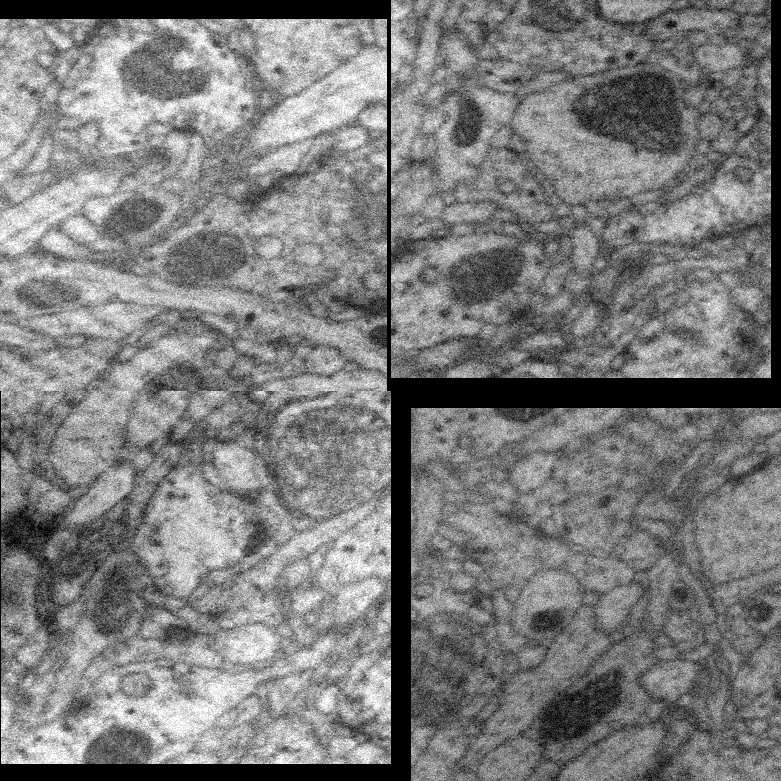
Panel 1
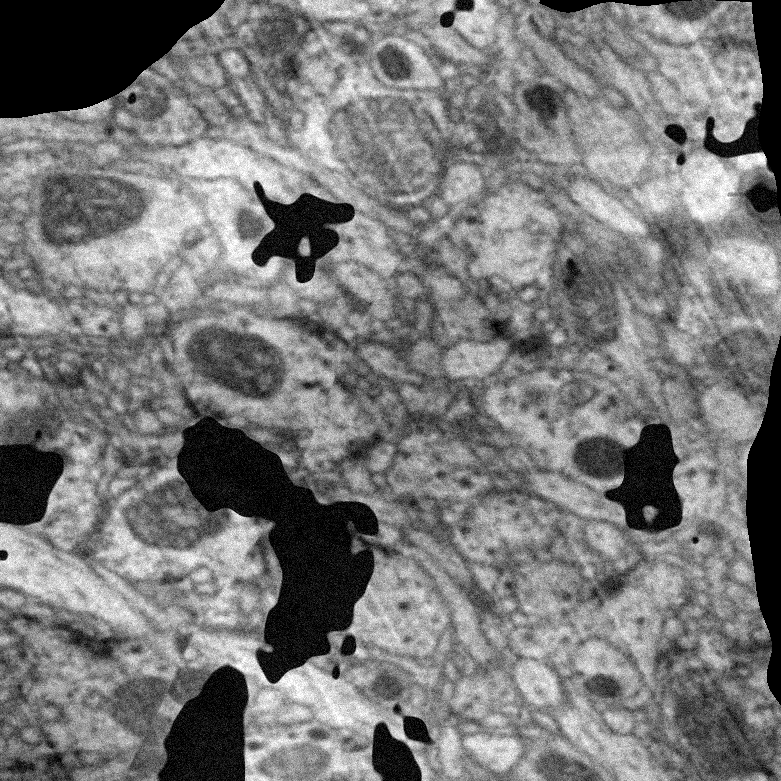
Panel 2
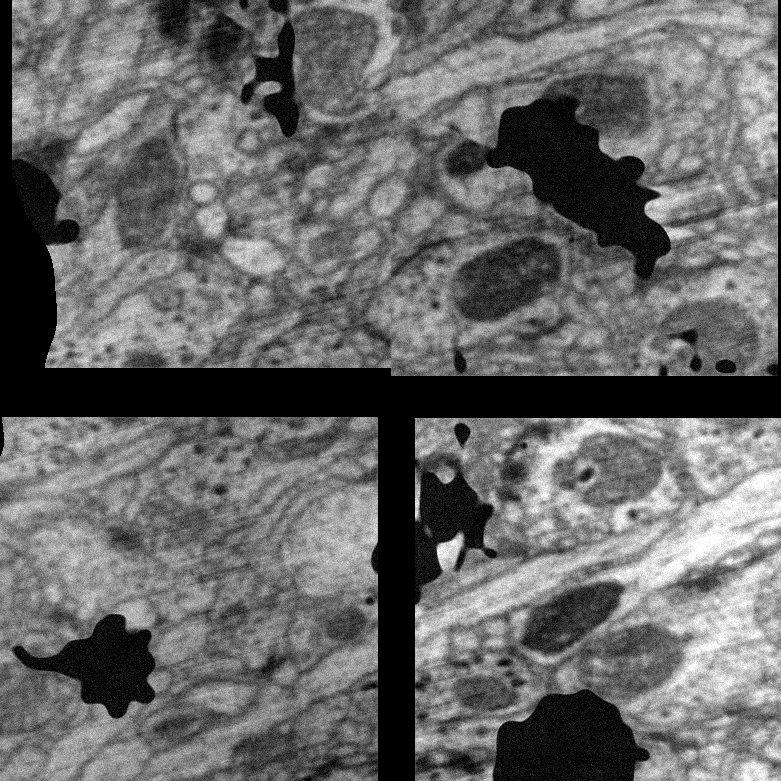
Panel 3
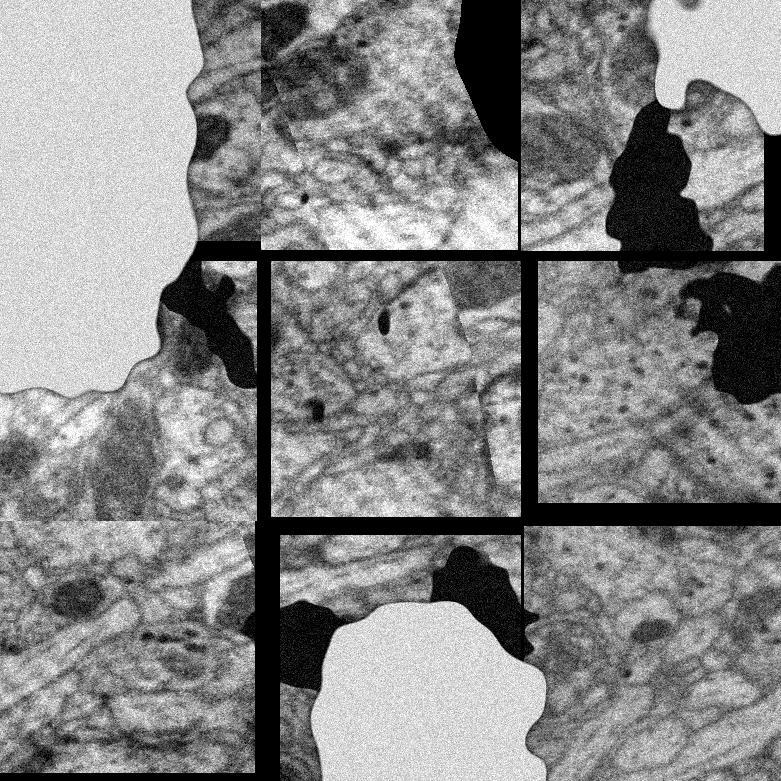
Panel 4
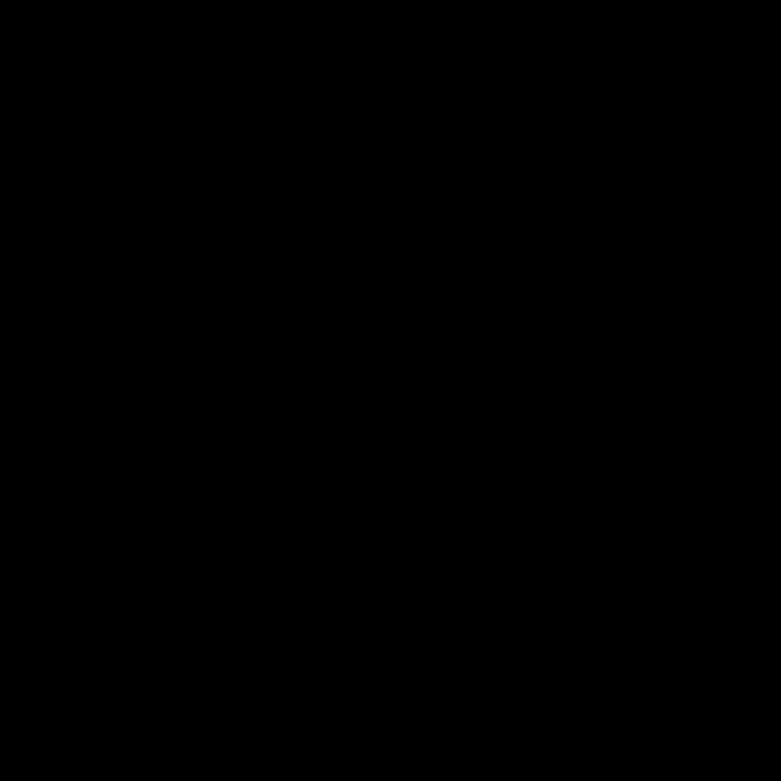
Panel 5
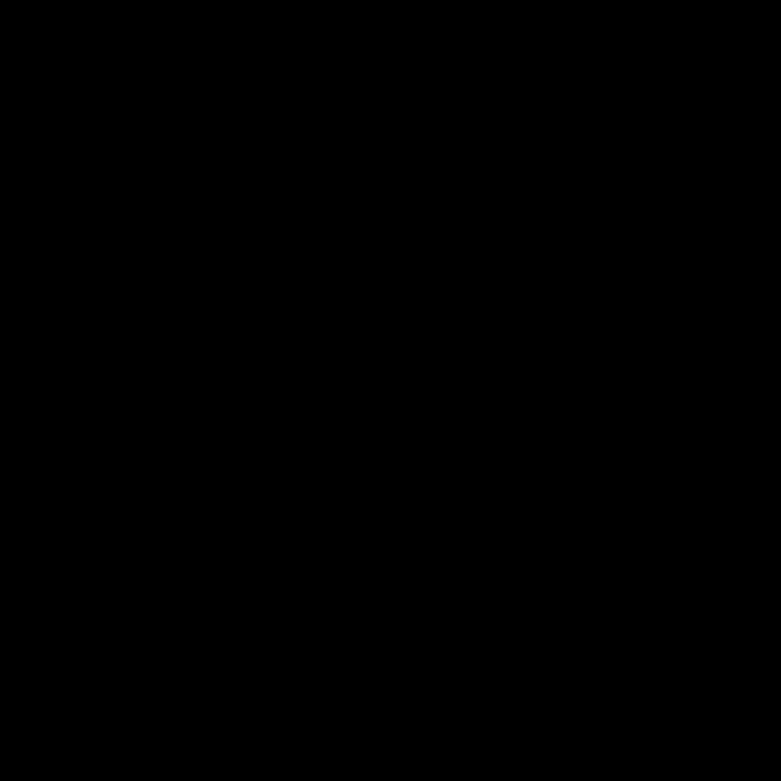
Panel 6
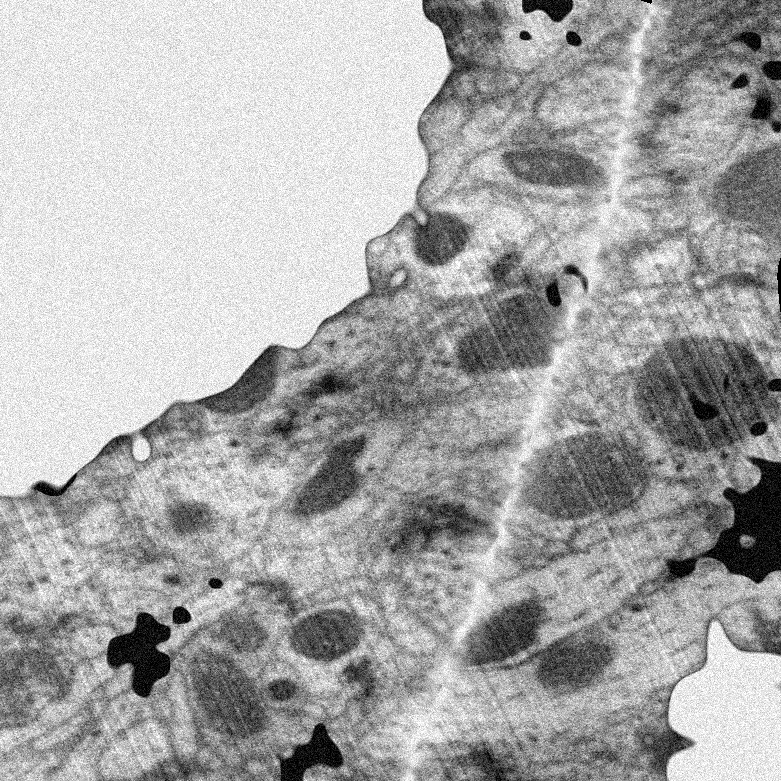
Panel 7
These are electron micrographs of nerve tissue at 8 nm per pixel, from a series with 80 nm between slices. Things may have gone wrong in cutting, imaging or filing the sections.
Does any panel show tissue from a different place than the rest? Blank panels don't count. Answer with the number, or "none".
none

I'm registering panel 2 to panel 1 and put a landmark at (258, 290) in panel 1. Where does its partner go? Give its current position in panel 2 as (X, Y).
(105, 746)

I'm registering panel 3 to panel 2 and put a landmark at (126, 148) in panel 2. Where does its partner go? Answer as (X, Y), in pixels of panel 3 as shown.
(570, 46)

